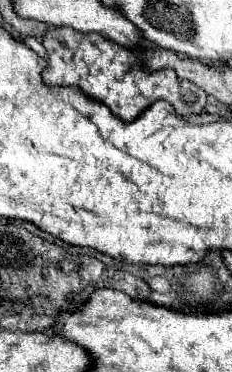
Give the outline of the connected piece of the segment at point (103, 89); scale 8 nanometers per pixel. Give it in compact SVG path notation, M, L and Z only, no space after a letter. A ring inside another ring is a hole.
M55 27L55 29L49 29L45 39L43 39L43 45L47 49L47 69L43 71L43 81L45 85L49 87L79 87L87 97L91 99L97 99L99 103L107 105L111 109L111 113L115 117L119 117L123 123L131 123L135 121L149 105L153 105L155 101L169 101L177 113L181 115L193 115L193 113L203 113L205 109L205 99L207 99L207 93L203 89L199 89L195 83L191 81L185 81L185 79L179 79L175 75L173 69L159 69L159 71L143 71L141 65L139 65L139 59L125 47L109 41L107 37L99 35L99 33L79 33L71 27Z

